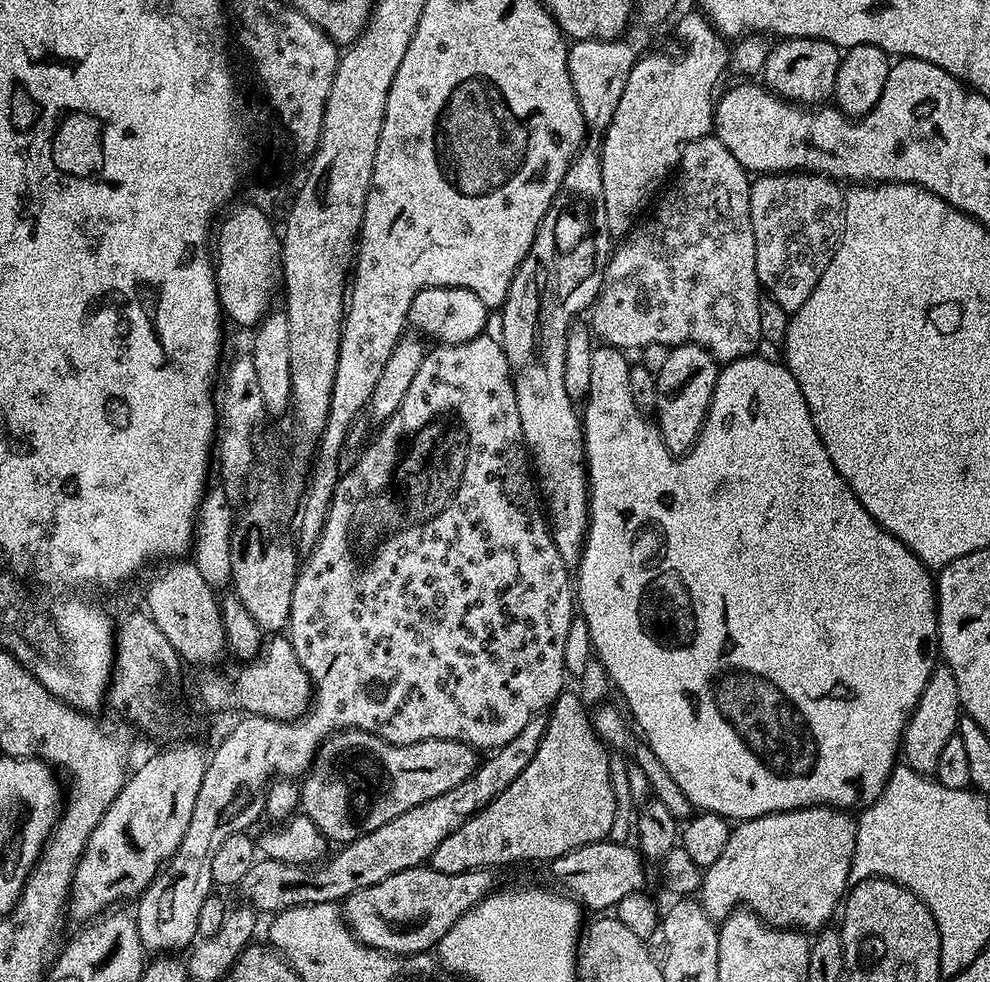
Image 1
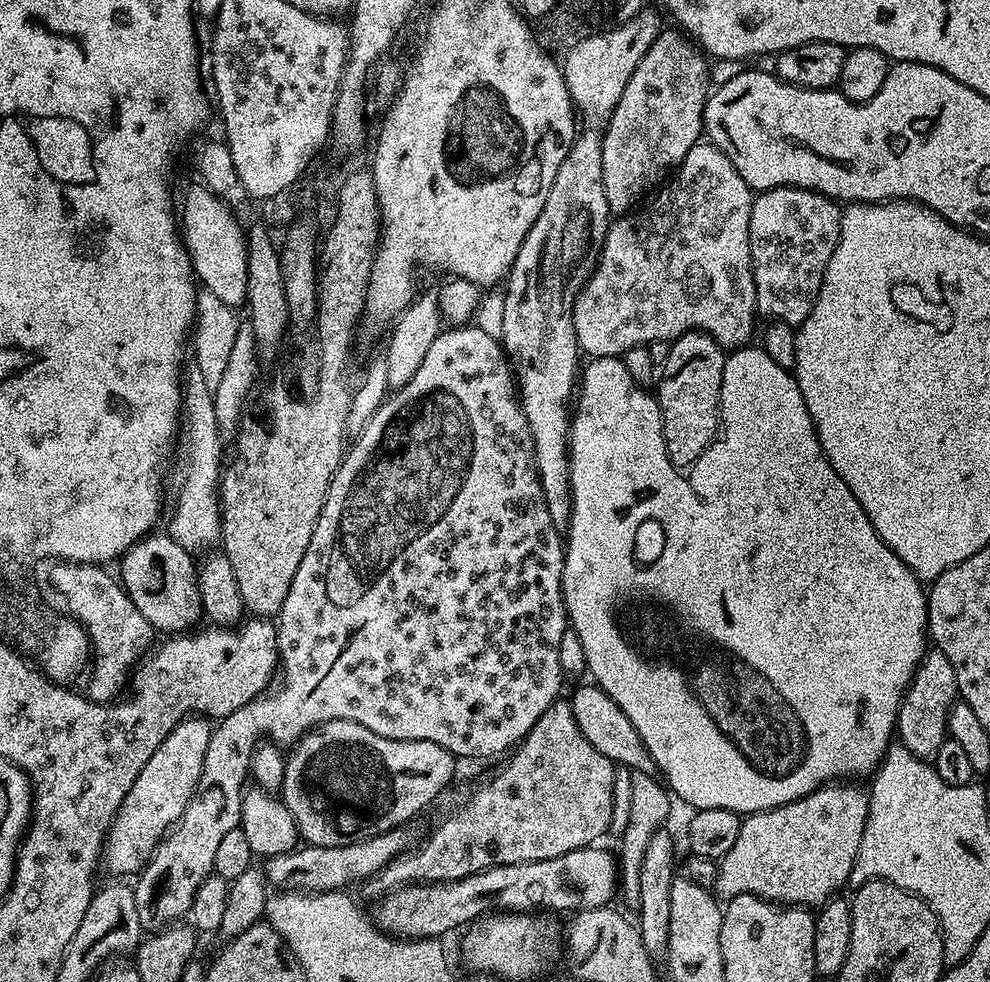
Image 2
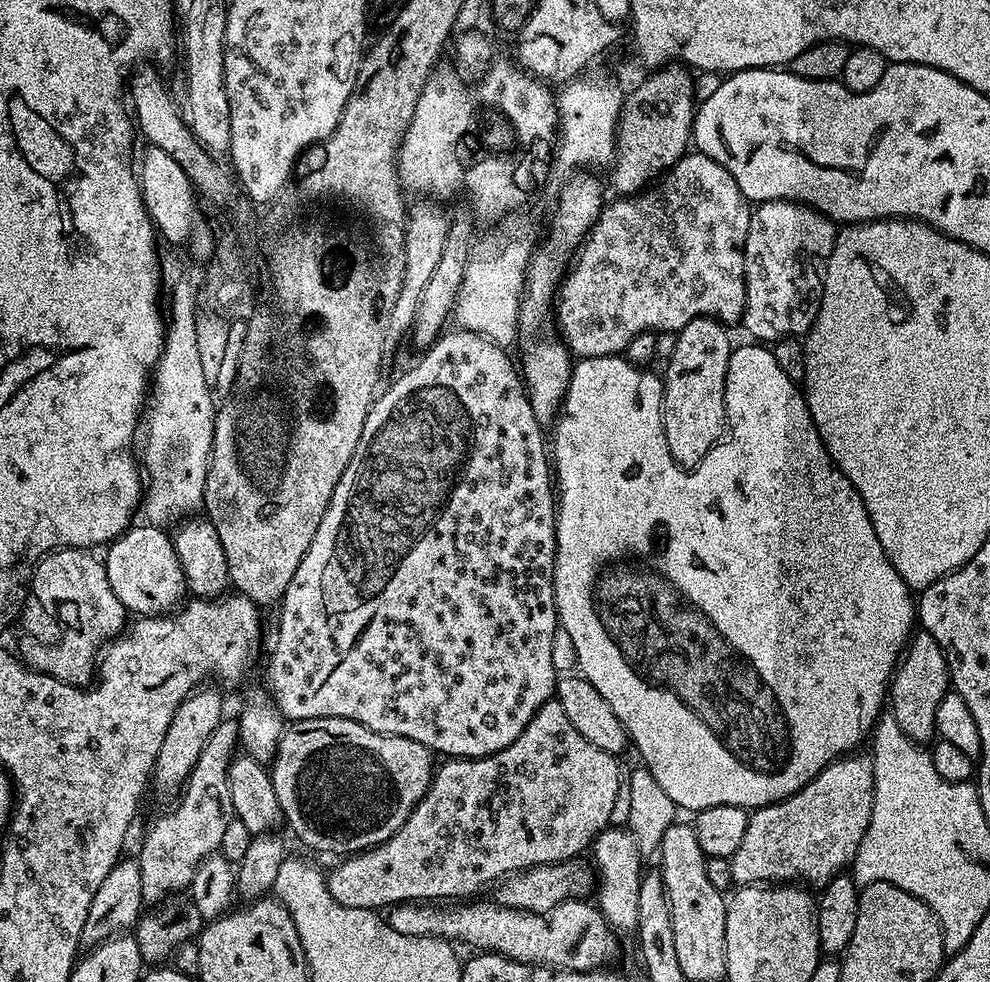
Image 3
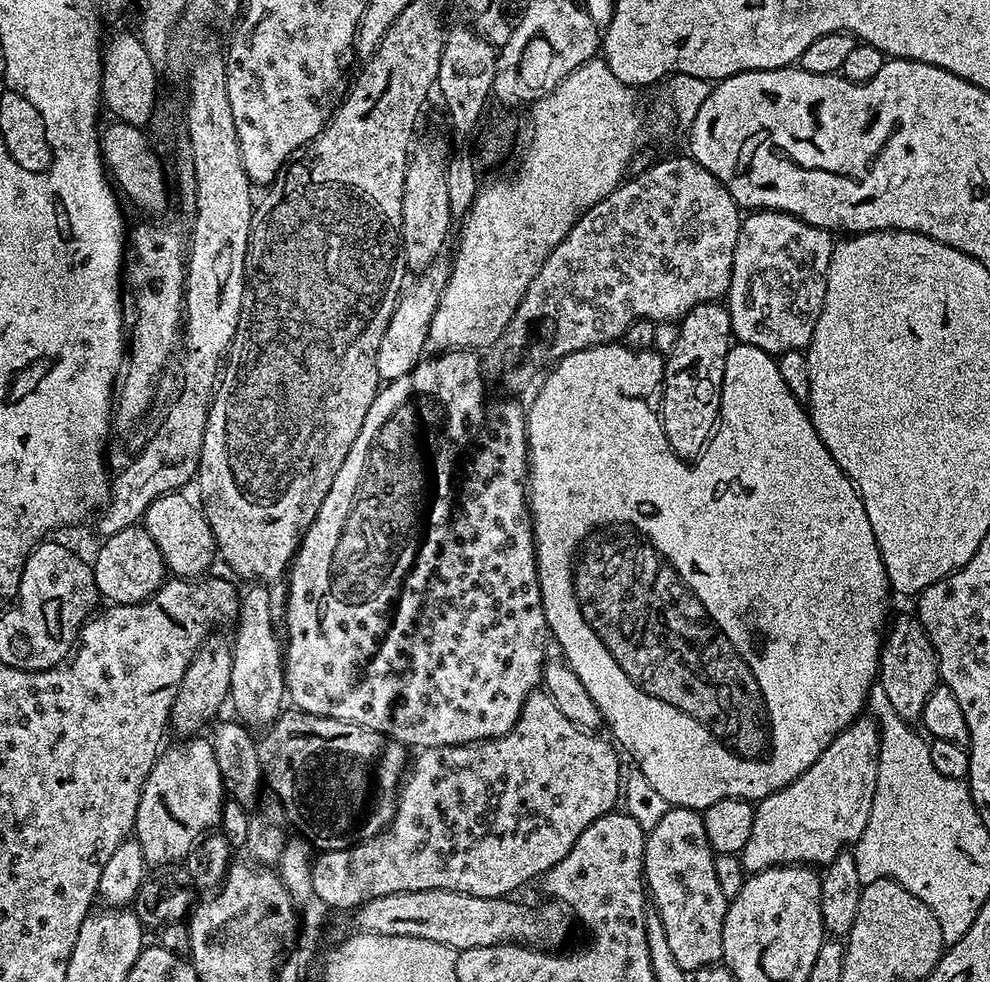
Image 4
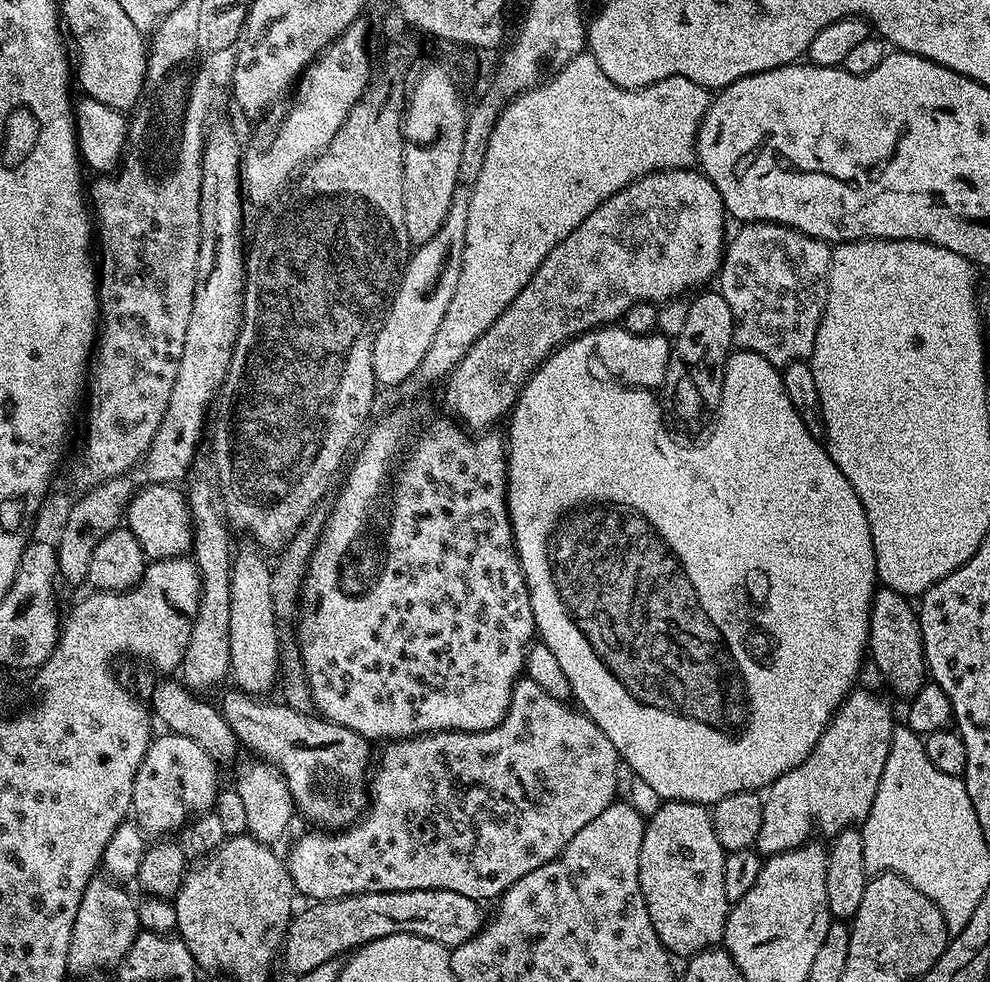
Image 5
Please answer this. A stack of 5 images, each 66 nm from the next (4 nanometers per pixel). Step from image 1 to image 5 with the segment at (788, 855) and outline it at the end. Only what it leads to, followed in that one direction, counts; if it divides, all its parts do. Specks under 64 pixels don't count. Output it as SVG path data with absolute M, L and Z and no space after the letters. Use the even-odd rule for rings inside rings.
M861 686L849 692L840 703L839 710L833 714L822 738L818 738L811 754L768 785L762 796L762 826L758 829L754 845L757 852L770 857L778 852L800 848L813 839L812 831L815 828L825 838L837 836L844 828L859 825L870 814L870 806L874 806L874 794L878 794L878 782L882 782L882 770L890 754L894 727L892 708L882 696Z

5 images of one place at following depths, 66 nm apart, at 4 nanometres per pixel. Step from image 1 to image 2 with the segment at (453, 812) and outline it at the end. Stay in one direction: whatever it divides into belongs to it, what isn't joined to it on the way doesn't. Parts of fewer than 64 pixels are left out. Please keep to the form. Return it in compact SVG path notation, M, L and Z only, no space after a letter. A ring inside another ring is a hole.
M401 826L384 831L380 835L348 843L346 846L314 847L306 844L282 855L269 857L263 865L265 879L276 886L286 886L290 880L296 880L297 887L313 891L339 891L347 887L347 883L367 881L375 877L393 858L403 855L411 845L408 828ZM410 842L410 843L409 843ZM304 847L304 848L303 848Z

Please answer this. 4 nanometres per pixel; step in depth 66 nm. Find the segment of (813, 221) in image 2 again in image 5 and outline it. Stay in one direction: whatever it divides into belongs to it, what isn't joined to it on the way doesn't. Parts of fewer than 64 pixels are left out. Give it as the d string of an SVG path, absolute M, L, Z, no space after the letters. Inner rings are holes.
M751 221L729 239L724 260L718 273L718 290L730 306L734 321L732 338L737 349L762 354L766 362L785 366L796 361L807 361L816 345L824 303L828 297L828 275L832 261L832 248L827 241L802 234L792 228L764 221Z

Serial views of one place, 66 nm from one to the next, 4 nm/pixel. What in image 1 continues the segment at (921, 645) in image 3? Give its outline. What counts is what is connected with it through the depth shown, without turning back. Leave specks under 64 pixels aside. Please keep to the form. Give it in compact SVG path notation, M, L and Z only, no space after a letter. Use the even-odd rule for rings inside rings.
M937 666L932 671L930 682L926 682L926 690L922 690L916 708L912 711L912 717L908 719L908 724L904 728L903 763L913 768L918 775L931 777L935 773L938 758L942 755L946 742L950 742L950 738L957 735L961 719L962 709L958 682L949 668Z

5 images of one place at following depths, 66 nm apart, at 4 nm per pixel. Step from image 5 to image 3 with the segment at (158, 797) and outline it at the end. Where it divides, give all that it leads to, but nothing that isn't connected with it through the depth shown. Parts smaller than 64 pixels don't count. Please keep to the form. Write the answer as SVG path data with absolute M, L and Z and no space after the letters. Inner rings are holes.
M225 718L214 730L214 734L210 734L202 754L198 754L198 762L194 762L194 770L188 775L188 780L179 793L180 801L177 802L176 808L162 813L145 830L144 841L140 844L140 856L138 855L145 905L155 906L161 900L188 890L199 864L219 849L222 833L234 819L228 767L237 748L237 721Z

